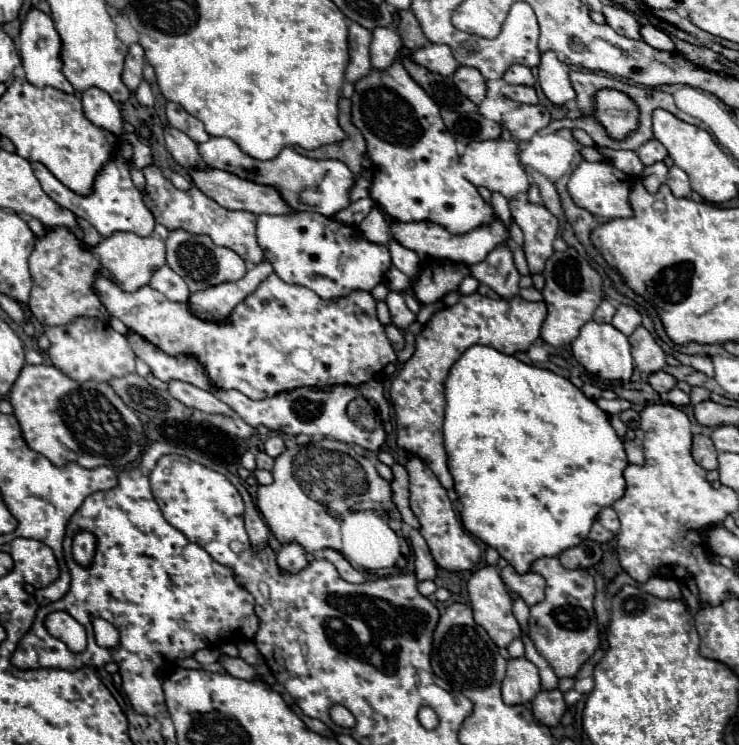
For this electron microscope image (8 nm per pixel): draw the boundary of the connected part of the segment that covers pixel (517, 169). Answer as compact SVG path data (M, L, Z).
M507 128L501 130L499 138L469 142L465 148L465 154L461 156L461 172L471 184L485 186L491 192L501 192L509 200L515 198L517 194L529 190L529 174L525 172L521 160L519 160L517 140L513 138L513 134Z

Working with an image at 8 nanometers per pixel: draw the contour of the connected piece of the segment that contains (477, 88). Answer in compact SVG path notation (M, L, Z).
M459 66L453 74L453 82L475 104L481 104L487 96L487 82L481 76L481 72L477 72L477 68Z

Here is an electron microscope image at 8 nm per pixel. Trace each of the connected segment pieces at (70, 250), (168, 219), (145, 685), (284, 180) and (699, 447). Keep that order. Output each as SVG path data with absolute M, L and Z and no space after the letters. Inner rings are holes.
M45 228L45 234L37 236L37 244L29 258L33 276L29 310L43 326L71 324L81 316L109 322L111 314L101 304L99 294L93 290L93 280L97 276L105 276L121 290L135 292L137 288L149 284L151 274L161 268L161 264L165 264L165 242L157 236L141 238L133 232L115 232L103 238L97 246L85 246L83 240L69 228Z
M153 164L147 166L143 170L145 178L147 178L147 196L145 196L145 204L151 208L151 212L155 214L157 224L163 224L167 230L177 230L183 228L187 232L197 232L197 234L207 234L213 238L215 244L221 244L225 248L231 248L233 252L237 252L243 260L247 262L261 262L265 260L263 250L257 244L255 238L255 222L257 216L253 212L243 212L243 210L227 210L223 206L219 206L215 200L211 200L209 196L205 196L199 188L191 188L191 190L179 190L175 188L163 174L161 170Z
M156 441L145 450L139 468L125 470L119 474L119 482L111 490L91 494L81 510L73 514L67 524L65 534L65 562L71 570L71 588L61 600L41 606L37 618L19 642L13 664L21 670L25 668L79 668L81 664L103 666L105 662L117 662L123 670L123 692L129 698L133 710L145 716L169 716L165 694L163 694L163 666L175 664L177 660L191 658L201 648L221 648L223 644L239 644L253 640L259 620L253 612L253 596L243 592L235 582L233 572L227 566L215 562L199 544L189 542L175 526L171 526L149 488L149 474L157 460L165 454L183 454L207 468L223 472L229 482L239 488L245 502L245 528L253 548L263 548L267 544L269 528L263 522L259 510L255 508L251 494L241 484L237 474L231 474L225 466L215 464L197 449ZM79 532L91 532L97 538L93 566L81 566L75 562L71 544L73 536ZM65 610L87 630L87 650L81 654L71 654L71 650L57 638L53 638L45 628L45 618L51 612ZM93 618L103 618L111 622L121 636L121 648L105 650L93 642Z
M209 138L205 144L199 144L199 154L207 166L233 172L241 178L247 178L259 184L275 186L281 192L281 196L285 196L285 202L293 206L297 212L303 206L305 210L317 210L323 216L333 216L333 212L349 204L349 190L353 186L353 174L339 160L313 160L313 158L301 156L293 148L283 148L275 158L263 162L263 160L251 158L245 152L241 152L241 148L229 138Z
M695 434L693 436L693 458L697 464L701 464L705 470L717 470L717 450L711 442L709 436L705 434Z

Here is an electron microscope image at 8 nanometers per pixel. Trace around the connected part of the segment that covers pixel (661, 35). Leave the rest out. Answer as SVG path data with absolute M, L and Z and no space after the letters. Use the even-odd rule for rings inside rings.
M641 24L639 34L641 34L641 40L647 42L649 46L653 46L653 48L665 48L665 50L671 50L671 52L675 50L671 38L663 30L659 30L659 28L651 26L651 24Z

